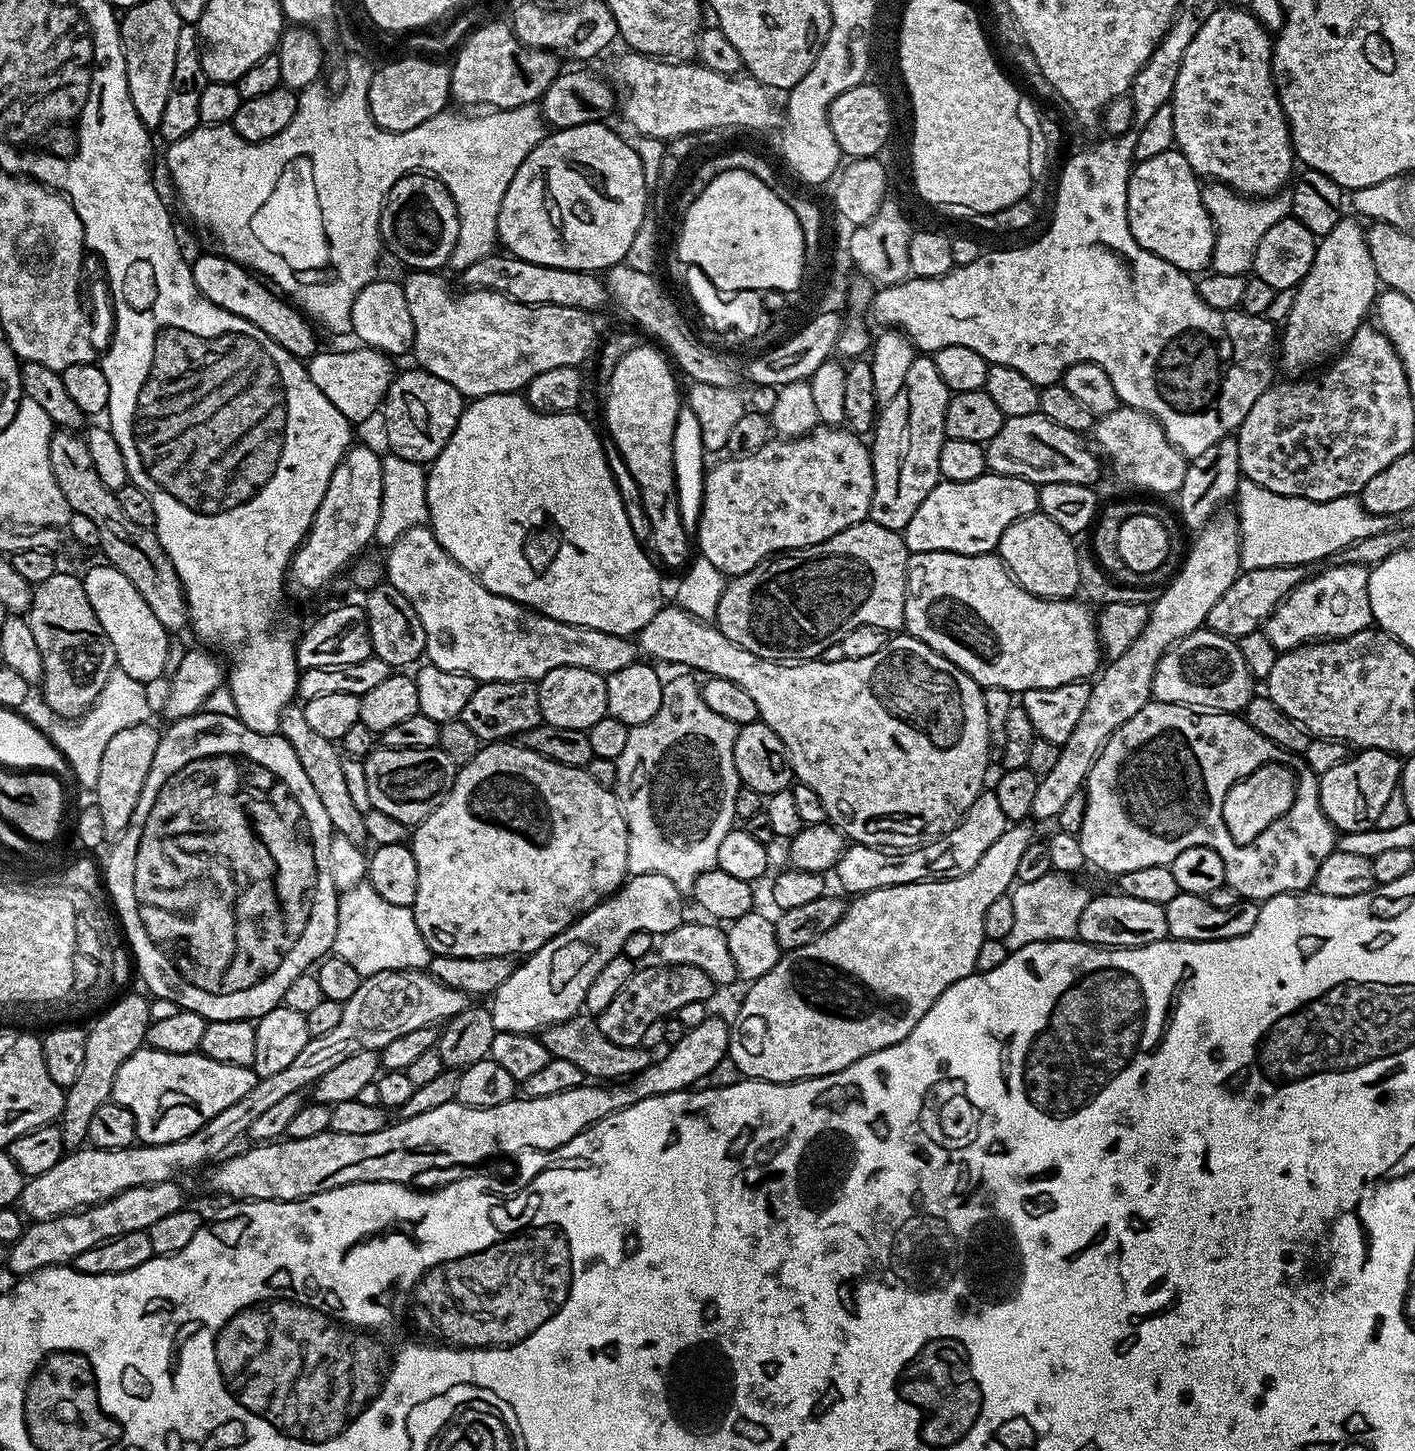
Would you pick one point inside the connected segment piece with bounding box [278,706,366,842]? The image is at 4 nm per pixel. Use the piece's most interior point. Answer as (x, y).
(322, 759)

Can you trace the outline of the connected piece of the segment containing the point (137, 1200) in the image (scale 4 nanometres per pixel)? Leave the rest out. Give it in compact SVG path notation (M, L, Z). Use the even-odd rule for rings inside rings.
M171 1179L157 1184L134 1186L101 1204L89 1204L78 1212L67 1212L49 1220L31 1221L24 1233L7 1249L7 1270L13 1272L13 1277L19 1278L37 1272L39 1268L68 1266L74 1258L78 1258L78 1254L90 1250L90 1246L98 1246L103 1240L118 1234L147 1232L154 1222L166 1218L166 1214L174 1214L174 1210L185 1208L184 1192L176 1183L175 1179Z

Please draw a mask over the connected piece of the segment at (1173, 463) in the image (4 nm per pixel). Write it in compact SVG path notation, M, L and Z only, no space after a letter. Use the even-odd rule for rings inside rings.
M1118 406L1110 414L1099 417L1095 421L1090 436L1096 439L1097 445L1095 444L1095 447L1102 453L1103 459L1107 463L1109 460L1116 467L1116 476L1122 483L1133 484L1134 487L1141 488L1144 491L1141 493L1144 494L1157 492L1160 496L1168 496L1171 492L1172 495L1179 493L1180 487L1182 486L1182 478L1186 478L1189 461L1168 441L1164 433L1164 427L1150 414L1146 414L1137 408Z

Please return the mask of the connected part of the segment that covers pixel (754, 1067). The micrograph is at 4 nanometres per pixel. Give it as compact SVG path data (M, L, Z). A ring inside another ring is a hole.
M1028 822L1009 823L1002 838L998 838L998 842L994 842L994 846L990 846L990 850L986 850L986 854L982 854L982 858L978 858L978 866L974 866L974 870L970 870L958 878L920 880L916 884L879 888L873 892L857 895L853 899L856 901L852 900L847 905L847 912L841 920L832 929L826 930L822 934L822 938L793 952L784 952L778 963L769 972L762 974L762 978L751 981L747 985L748 993L745 994L744 1001L741 1002L740 1009L736 1012L736 1021L734 1019L731 1021L727 1059L732 1060L734 1066L738 1066L741 1077L750 1080L769 1080L775 1084L793 1084L795 1080L812 1080L815 1076L825 1076L834 1074L838 1070L846 1070L846 1066L858 1062L858 1058L862 1058L866 1054L874 1054L878 1050L886 1050L886 1046L894 1046L898 1042L902 1042L902 1038L906 1038L906 1034L910 1034L910 1030L914 1030L914 1026L918 1026L922 1014L926 1014L926 1010L930 1010L930 1006L934 1006L934 1002L946 989L954 986L954 982L958 982L976 971L978 949L982 947L982 942L985 940L982 918L986 918L986 910L993 904L994 898L1005 895L1017 883L1018 862L1026 850L1026 846L1034 843L1030 825L1031 823Z

